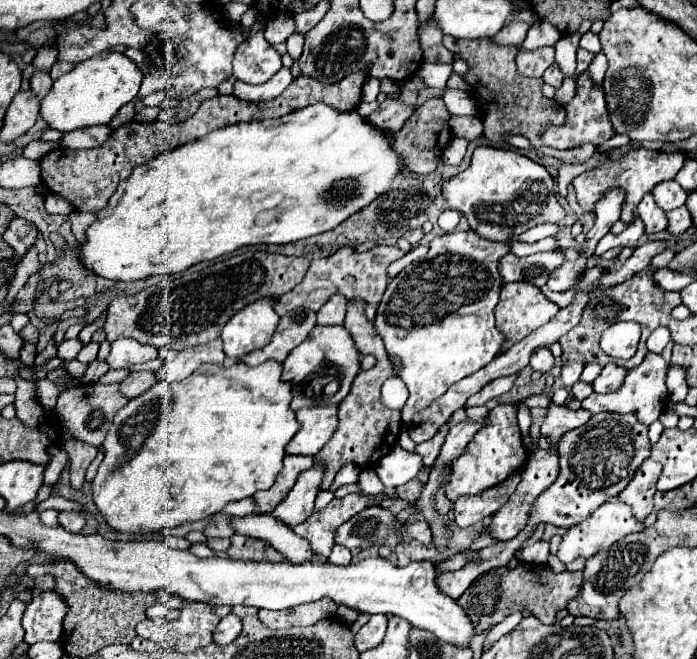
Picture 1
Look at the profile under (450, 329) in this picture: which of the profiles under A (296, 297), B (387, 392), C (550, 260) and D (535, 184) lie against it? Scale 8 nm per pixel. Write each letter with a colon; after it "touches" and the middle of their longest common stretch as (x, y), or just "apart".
A: touches (383, 293)
B: touches (406, 389)
C: touches (499, 265)
D: touches (487, 239)

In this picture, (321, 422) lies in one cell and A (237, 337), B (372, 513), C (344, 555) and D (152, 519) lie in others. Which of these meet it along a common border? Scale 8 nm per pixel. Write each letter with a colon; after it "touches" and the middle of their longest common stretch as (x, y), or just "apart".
A: apart
B: apart
C: apart
D: touches (294, 434)

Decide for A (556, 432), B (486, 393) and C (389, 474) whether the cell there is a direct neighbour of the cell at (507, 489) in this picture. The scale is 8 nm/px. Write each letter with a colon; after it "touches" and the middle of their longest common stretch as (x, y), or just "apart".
A: apart
B: apart
C: apart

